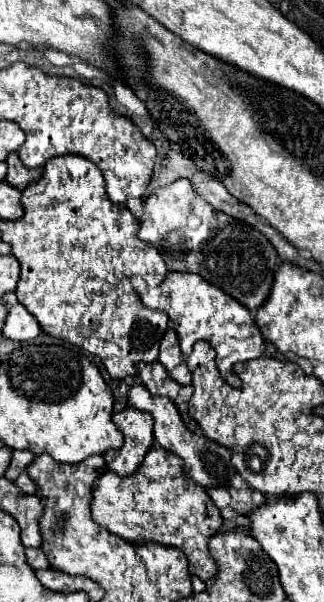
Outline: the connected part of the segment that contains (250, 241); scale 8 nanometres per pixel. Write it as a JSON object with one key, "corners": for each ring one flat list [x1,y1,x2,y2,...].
{"corners":[[177,179,171,185,155,189,143,201,143,217,139,225,139,239,157,247,169,271,197,273,243,303,249,311,259,309,259,305,267,301,279,267,275,247,249,223,215,211,195,193,187,179]]}

